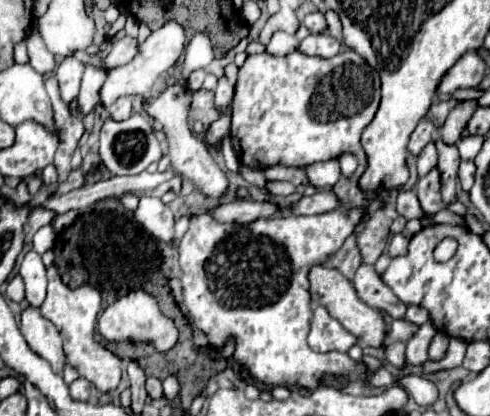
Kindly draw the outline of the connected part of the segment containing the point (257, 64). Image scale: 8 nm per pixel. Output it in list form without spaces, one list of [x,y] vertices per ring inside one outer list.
[[[299,50],[287,56],[271,56],[267,52],[249,56],[239,68],[235,86],[231,122],[233,150],[241,164],[261,170],[273,164],[309,166],[321,160],[339,158],[345,152],[363,162],[365,150],[361,146],[361,132],[373,120],[379,106],[379,86],[379,74],[355,50],[339,52],[333,58],[305,56]]]

